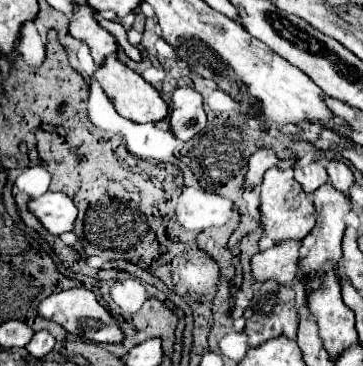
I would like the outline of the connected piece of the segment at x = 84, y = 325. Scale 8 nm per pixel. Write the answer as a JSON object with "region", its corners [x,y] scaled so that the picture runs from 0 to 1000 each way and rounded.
{"region":[[[212,784],[212,790],[190,790],[190,795],[168,795],[152,801],[129,817],[118,817],[107,828],[107,855],[129,872],[146,872],[157,883],[168,883],[190,910],[223,915],[245,932],[262,937],[333,937],[344,926],[328,877],[273,828],[267,806],[234,784]]]}

